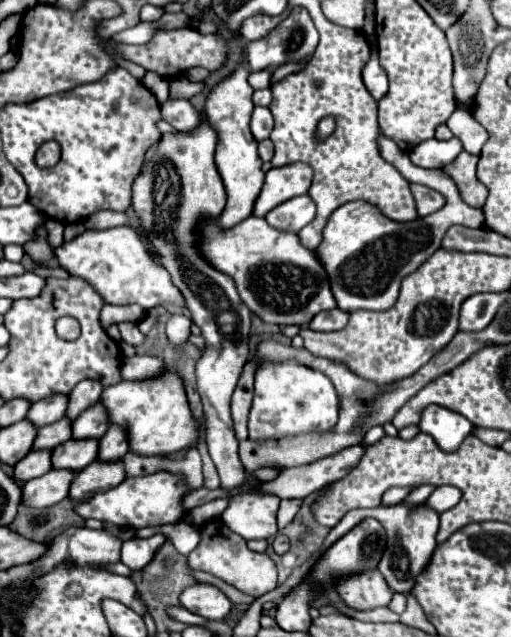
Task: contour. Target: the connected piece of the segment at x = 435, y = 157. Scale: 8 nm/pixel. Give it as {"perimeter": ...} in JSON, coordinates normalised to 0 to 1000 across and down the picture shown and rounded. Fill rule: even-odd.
{"perimeter":[[[885,215],[877,221],[841,218],[806,234],[802,253],[818,262],[853,265],[853,262],[873,262],[877,256],[885,256],[904,237],[908,237],[908,231],[896,215]]]}

